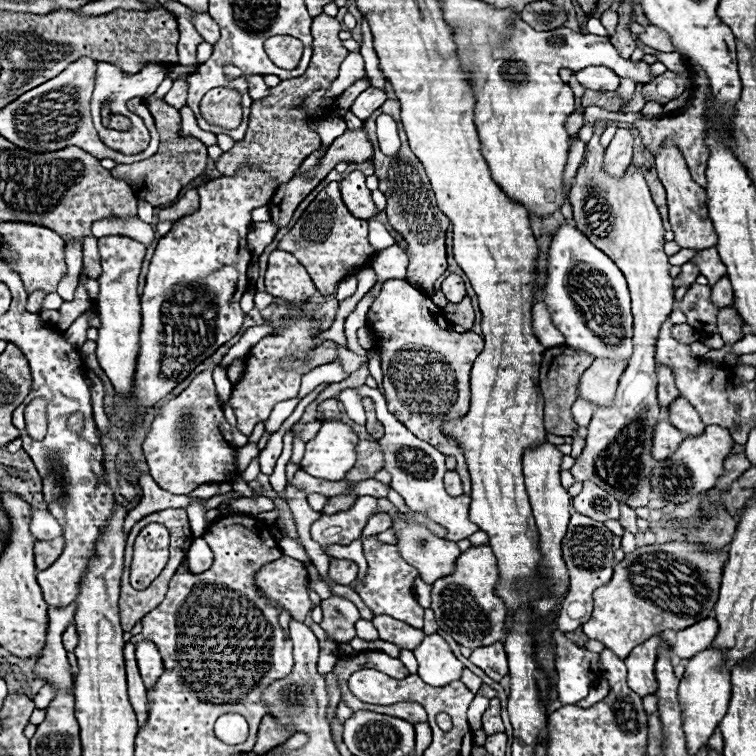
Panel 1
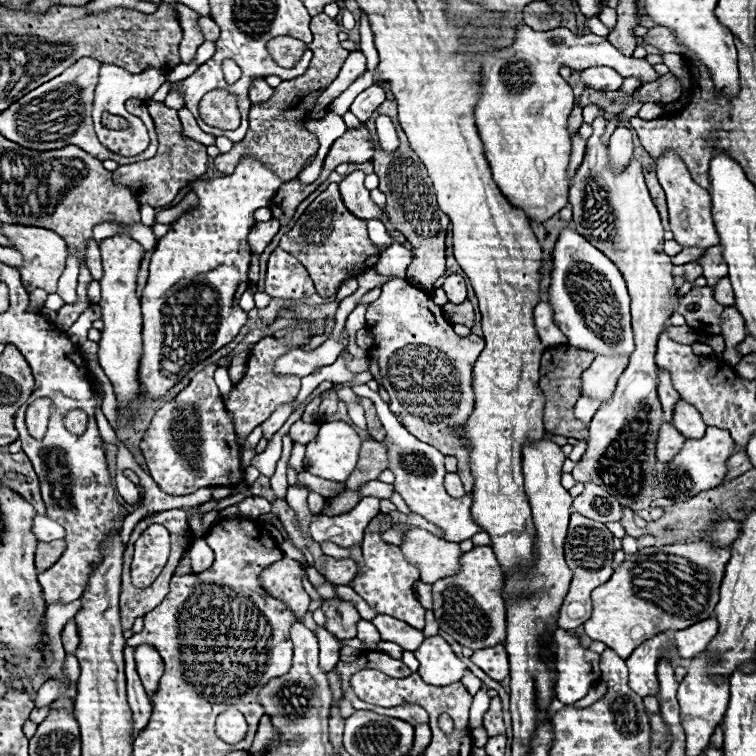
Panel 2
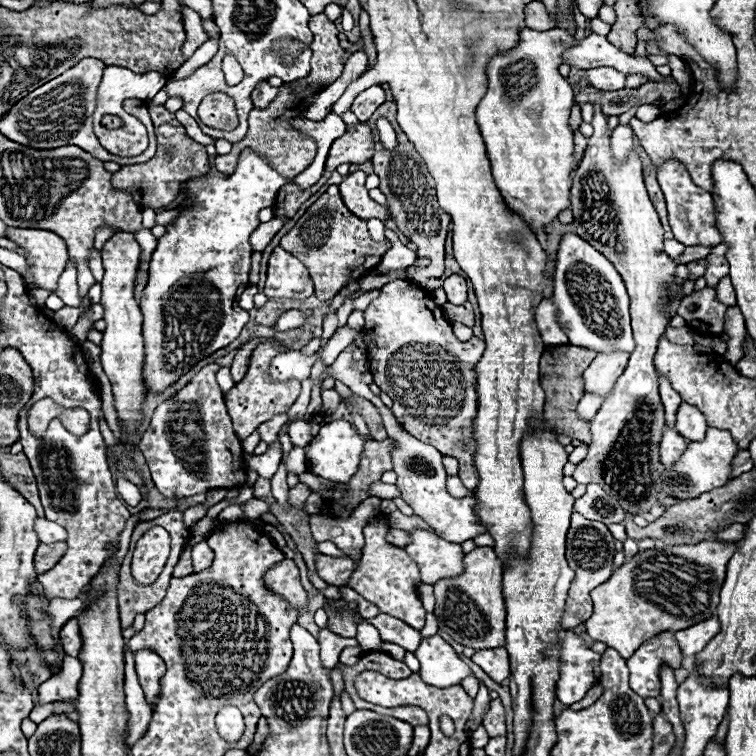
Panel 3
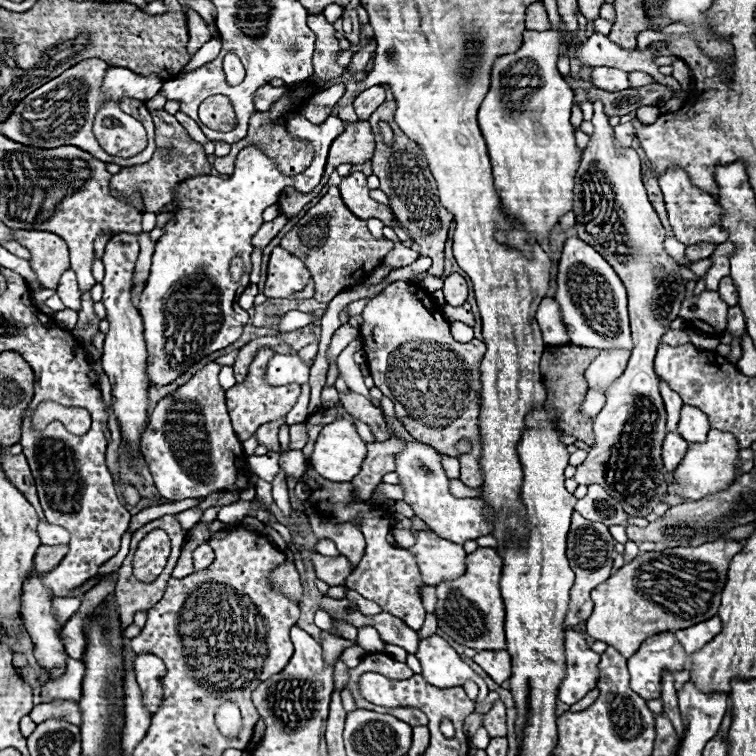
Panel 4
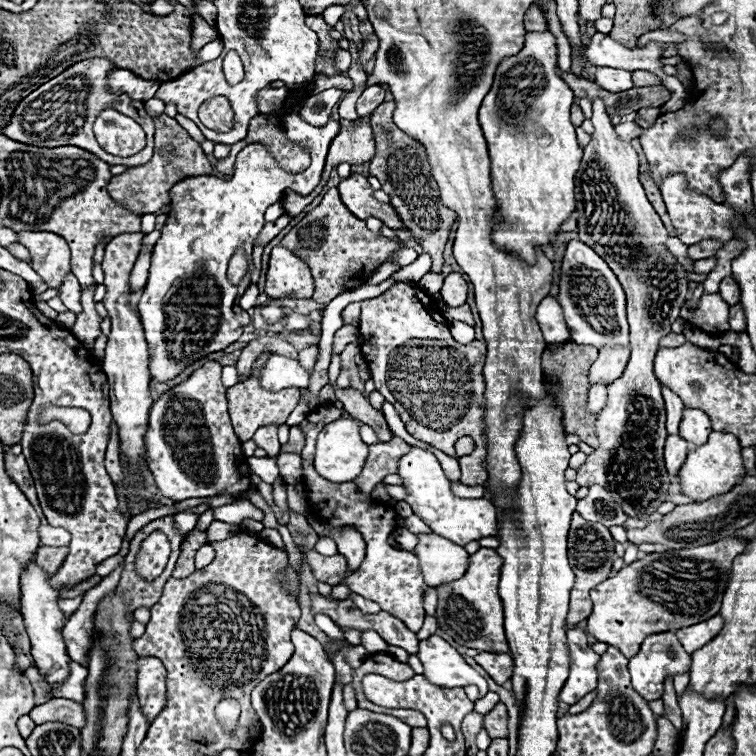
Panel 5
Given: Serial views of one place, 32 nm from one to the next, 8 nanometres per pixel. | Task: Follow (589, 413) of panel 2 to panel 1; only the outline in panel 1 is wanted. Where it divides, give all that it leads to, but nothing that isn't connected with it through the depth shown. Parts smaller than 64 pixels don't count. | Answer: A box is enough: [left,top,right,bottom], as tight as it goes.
[572,398,596,428]

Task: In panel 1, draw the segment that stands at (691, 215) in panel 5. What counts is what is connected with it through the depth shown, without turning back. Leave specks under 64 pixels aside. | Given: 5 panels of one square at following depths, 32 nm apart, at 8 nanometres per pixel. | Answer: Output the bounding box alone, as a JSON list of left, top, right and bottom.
[656,144,718,250]

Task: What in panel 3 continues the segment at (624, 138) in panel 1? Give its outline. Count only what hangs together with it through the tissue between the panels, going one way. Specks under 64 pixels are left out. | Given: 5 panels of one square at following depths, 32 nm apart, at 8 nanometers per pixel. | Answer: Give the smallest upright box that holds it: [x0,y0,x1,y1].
[612,124,634,158]

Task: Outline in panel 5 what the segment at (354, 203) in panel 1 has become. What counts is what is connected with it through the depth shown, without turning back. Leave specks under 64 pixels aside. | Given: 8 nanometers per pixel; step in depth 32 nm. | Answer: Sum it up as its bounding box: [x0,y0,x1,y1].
[338,174,406,230]

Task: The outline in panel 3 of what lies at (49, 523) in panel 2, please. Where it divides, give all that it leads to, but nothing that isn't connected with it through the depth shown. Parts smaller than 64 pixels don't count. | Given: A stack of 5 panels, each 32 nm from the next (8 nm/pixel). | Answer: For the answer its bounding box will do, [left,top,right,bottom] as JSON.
[36,518,68,544]

